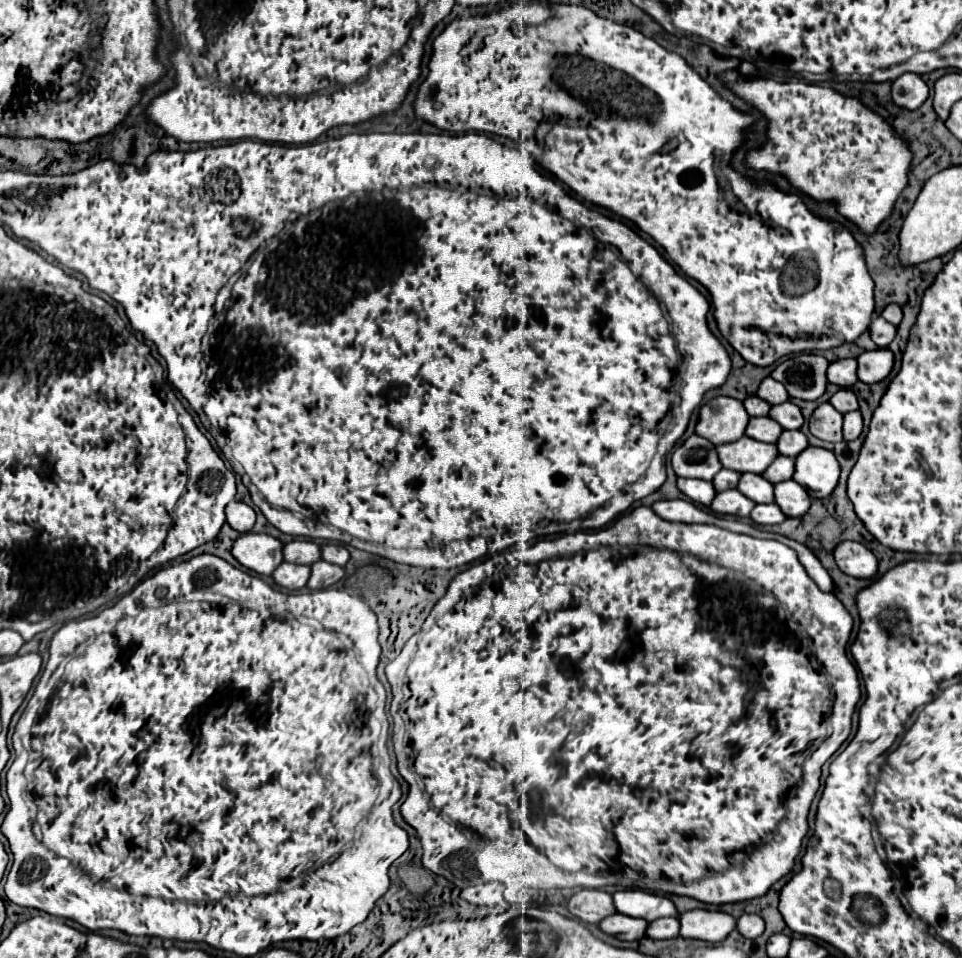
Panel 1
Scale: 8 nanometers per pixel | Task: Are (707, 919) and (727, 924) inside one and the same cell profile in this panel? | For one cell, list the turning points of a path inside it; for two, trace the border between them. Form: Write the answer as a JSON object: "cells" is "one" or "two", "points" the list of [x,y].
{"cells":"one","points":[[717,922]]}

